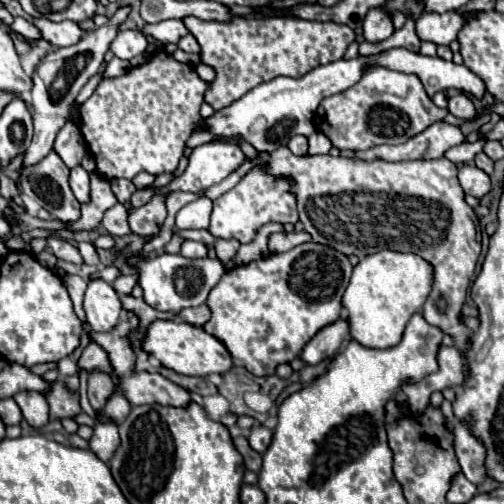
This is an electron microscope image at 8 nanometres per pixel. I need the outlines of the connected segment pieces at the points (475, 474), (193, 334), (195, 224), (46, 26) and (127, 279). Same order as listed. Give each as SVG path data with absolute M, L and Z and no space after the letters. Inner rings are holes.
M458 422L454 426L454 450L456 450L456 458L458 464L462 466L462 474L472 482L472 484L480 484L486 480L486 472L484 472L484 456L486 450L480 444L480 440L476 440L470 434L470 422Z
M156 320L148 326L146 336L142 340L142 350L160 360L160 364L176 374L184 376L208 376L208 374L222 374L232 368L232 358L224 344L214 336L206 334L202 328L196 328L186 322L174 320Z
M206 196L196 198L194 202L186 204L176 214L176 226L180 230L206 230L208 228L208 208L212 208L212 200Z
M38 20L36 26L42 30L42 38L52 42L54 46L72 46L80 42L84 36L84 30L76 22L48 22L48 20Z
M130 274L130 276L118 276L116 280L114 280L114 290L122 296L122 294L134 294L134 286L136 286L136 276L134 274Z

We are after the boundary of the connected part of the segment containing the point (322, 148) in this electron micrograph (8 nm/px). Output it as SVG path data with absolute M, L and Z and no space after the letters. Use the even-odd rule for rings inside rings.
M318 130L312 132L308 142L310 142L310 150L308 150L310 156L314 156L314 154L328 154L330 148L332 148L332 142L322 132L318 132Z

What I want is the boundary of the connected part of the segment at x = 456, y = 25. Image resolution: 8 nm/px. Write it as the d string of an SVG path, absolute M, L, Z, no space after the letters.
M422 14L416 20L416 34L424 42L434 42L436 46L448 46L456 40L458 30L462 28L468 14Z

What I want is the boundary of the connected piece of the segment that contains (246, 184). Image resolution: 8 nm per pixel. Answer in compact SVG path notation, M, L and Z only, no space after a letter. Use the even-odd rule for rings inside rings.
M256 164L232 190L214 200L208 230L216 238L234 238L240 244L248 244L256 236L256 230L264 224L270 222L296 224L298 210L296 210L296 194L292 194L292 184L294 184L292 176L274 176L268 172L266 164Z

